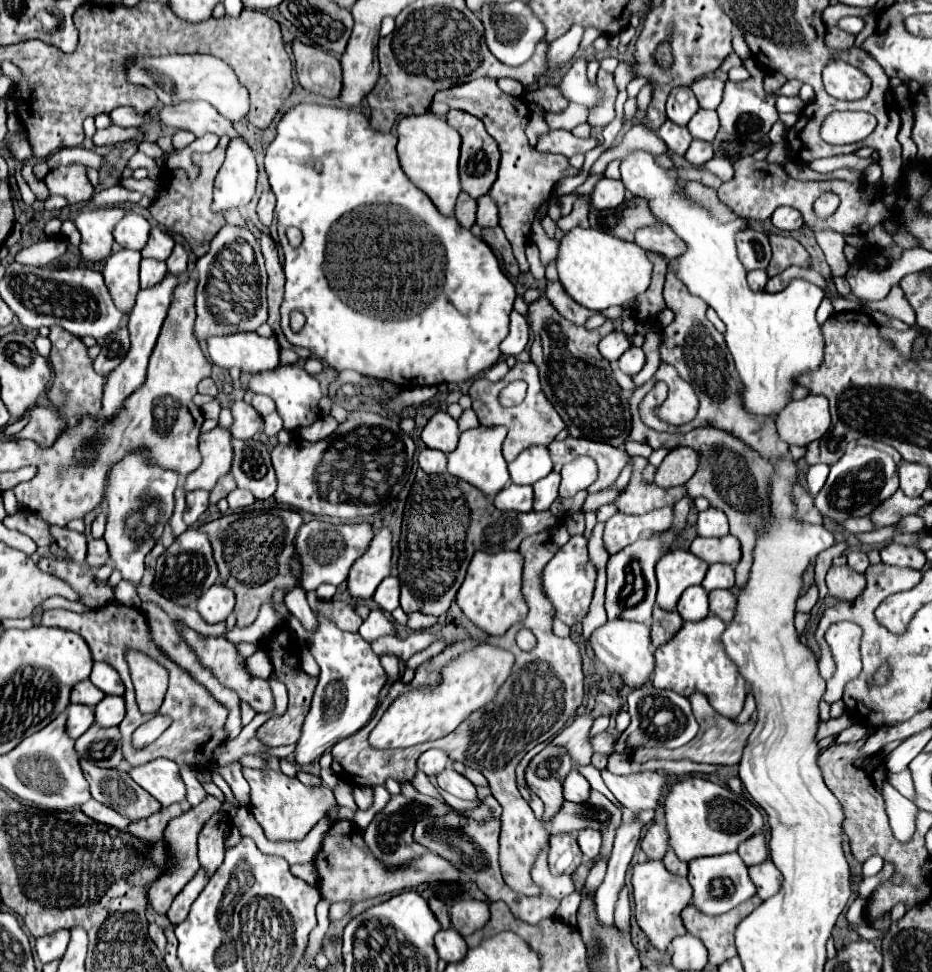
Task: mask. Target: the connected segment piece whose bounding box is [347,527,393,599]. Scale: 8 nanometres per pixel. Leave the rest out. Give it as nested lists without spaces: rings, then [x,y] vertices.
[[[387,527],[379,529],[369,543],[369,549],[357,559],[347,577],[347,589],[355,599],[369,599],[377,585],[391,575],[393,535]]]

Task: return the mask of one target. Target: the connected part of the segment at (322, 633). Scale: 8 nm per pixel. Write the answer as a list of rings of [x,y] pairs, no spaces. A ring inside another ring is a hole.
[[[317,613],[315,617],[319,623],[315,631],[307,631],[297,617],[287,617],[287,625],[295,633],[295,637],[303,639],[309,645],[313,659],[321,667],[313,705],[303,723],[303,733],[297,741],[295,761],[299,765],[307,765],[319,759],[335,743],[357,733],[373,717],[373,711],[379,703],[379,693],[387,683],[387,673],[381,667],[379,657],[373,653],[369,641],[365,641],[359,633],[341,631],[329,617],[321,613]]]

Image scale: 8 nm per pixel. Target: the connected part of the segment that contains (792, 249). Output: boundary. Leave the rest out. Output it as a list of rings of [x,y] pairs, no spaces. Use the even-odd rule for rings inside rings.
[[[771,233],[769,241],[771,241],[771,247],[773,247],[773,259],[767,267],[767,273],[771,277],[785,271],[791,265],[801,265],[801,267],[809,265],[809,253],[805,251],[805,247],[797,239]]]

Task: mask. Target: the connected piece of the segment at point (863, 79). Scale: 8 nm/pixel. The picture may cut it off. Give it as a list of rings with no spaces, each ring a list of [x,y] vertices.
[[[837,57],[829,59],[829,65],[822,72],[822,80],[827,93],[843,101],[861,99],[871,89],[871,79],[863,71]]]

